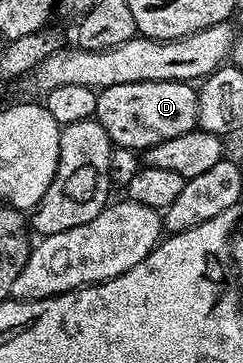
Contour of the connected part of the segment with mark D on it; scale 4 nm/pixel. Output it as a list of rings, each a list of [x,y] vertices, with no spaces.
[[[183,80],[126,82],[122,86],[102,88],[96,98],[94,119],[115,147],[143,150],[197,128],[198,92],[191,83]]]

